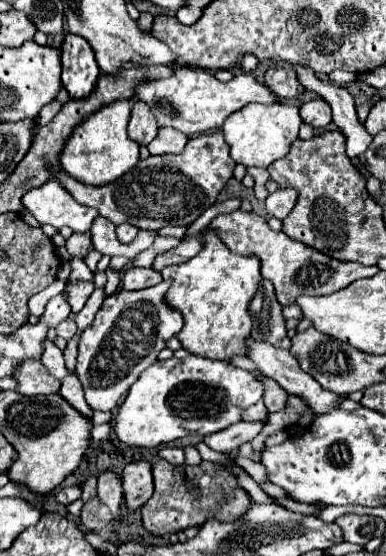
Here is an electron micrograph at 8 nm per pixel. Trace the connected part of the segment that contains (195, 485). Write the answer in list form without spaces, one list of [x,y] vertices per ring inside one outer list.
[[[158,459],[152,463],[154,475],[154,495],[142,507],[142,523],[154,535],[178,533],[188,527],[200,527],[204,519],[238,519],[250,507],[248,493],[238,487],[236,477],[222,465],[202,461],[198,467],[170,465],[168,461]]]

